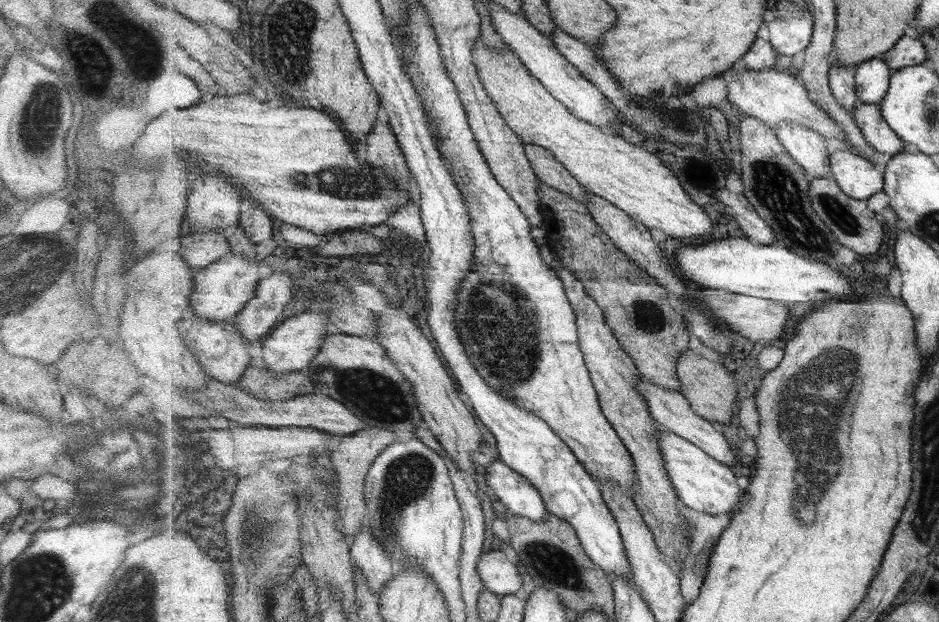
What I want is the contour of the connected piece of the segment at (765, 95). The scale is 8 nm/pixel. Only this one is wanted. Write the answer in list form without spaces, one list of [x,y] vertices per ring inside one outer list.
[[[733,68],[721,75],[721,78],[724,78],[727,83],[729,100],[744,113],[762,120],[771,128],[776,129],[784,122],[797,122],[808,126],[825,139],[837,139],[845,145],[845,148],[851,150],[851,146],[846,144],[846,134],[841,130],[842,126],[811,98],[805,85],[803,87],[803,84],[797,81],[797,75],[791,76],[774,68],[761,71],[745,68],[743,75],[739,75]]]

